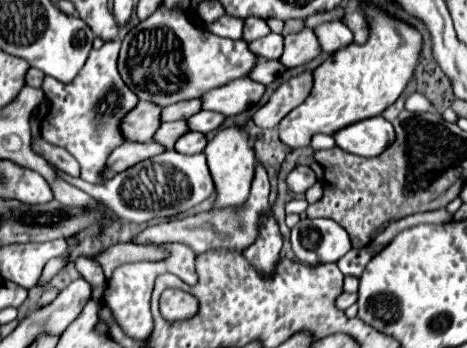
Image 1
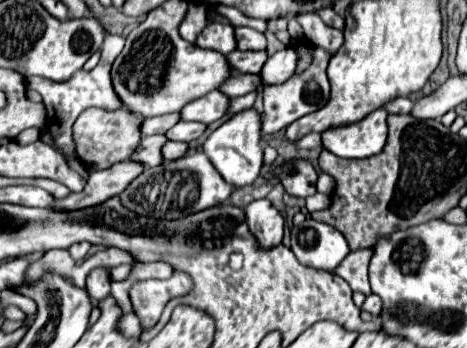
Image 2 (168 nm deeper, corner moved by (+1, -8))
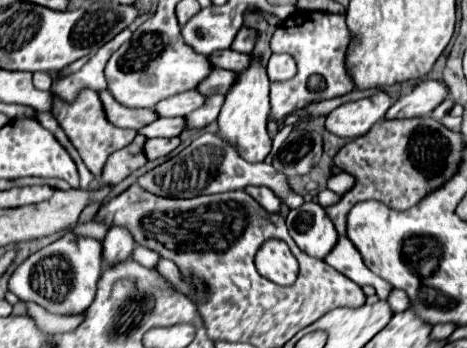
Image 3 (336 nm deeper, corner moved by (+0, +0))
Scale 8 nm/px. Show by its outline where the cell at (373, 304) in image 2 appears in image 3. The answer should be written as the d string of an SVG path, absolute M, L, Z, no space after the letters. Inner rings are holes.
M396 288L388 294L386 302L388 302L388 306L392 308L392 312L402 312L402 310L406 310L406 308L408 308L408 302L406 302L406 292L396 290Z

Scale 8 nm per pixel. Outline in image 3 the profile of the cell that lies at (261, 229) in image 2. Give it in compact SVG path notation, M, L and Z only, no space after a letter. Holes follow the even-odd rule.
M246 186L246 192L268 212L268 214L278 214L280 212L280 200L278 196L266 188L266 186Z

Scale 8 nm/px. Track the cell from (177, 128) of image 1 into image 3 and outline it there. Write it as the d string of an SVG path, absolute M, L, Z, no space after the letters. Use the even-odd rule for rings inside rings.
M138 134L132 144L110 154L106 160L106 166L102 170L102 182L114 186L114 184L122 182L130 172L144 166L148 162L148 158L144 154L144 142L146 142L146 136Z

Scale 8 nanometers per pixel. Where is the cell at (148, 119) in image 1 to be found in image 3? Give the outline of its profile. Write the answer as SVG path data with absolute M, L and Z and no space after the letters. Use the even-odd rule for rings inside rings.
M82 92L82 96L78 96L78 100L74 104L62 104L62 100L54 98L54 108L52 108L52 116L58 120L58 124L64 128L66 136L70 138L70 142L74 144L74 148L78 150L82 162L86 164L86 168L96 176L96 180L100 182L102 178L102 168L106 164L106 158L124 148L126 144L130 144L136 136L136 130L122 130L116 128L114 124L110 124L106 120L106 112L102 108L102 102L98 98L96 92Z

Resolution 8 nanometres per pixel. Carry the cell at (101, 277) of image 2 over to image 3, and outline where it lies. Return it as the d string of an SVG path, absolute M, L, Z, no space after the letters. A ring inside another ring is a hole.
M110 228L106 238L102 240L102 260L104 266L114 266L122 260L130 258L130 252L136 248L134 240L130 240L128 232L122 232L122 228Z

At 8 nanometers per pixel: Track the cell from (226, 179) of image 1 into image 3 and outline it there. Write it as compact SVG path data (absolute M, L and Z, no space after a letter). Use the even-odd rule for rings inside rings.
M252 60L250 68L238 74L238 84L234 84L234 88L230 88L230 92L226 94L226 102L218 116L218 136L224 142L232 144L246 162L264 162L272 148L272 140L266 132L270 114L268 84L270 80L266 76L266 70L258 64L258 60Z

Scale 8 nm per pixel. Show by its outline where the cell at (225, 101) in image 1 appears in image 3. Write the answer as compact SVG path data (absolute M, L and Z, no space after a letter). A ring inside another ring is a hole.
M190 90L190 92L182 92L178 96L170 96L170 100L162 100L162 104L156 104L156 112L160 116L188 116L190 112L198 110L202 104L206 102L206 96Z

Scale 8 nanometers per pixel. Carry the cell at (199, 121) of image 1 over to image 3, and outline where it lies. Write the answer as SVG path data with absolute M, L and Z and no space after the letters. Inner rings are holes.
M158 118L146 128L142 128L140 134L144 134L146 138L156 138L156 136L172 138L172 136L180 136L184 128L186 128L186 118Z

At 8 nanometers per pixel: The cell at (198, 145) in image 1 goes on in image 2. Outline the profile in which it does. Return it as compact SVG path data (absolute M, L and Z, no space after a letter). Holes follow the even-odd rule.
M167 142L163 146L163 150L161 150L163 160L177 160L177 158L181 158L187 152L187 148L189 146L185 142Z

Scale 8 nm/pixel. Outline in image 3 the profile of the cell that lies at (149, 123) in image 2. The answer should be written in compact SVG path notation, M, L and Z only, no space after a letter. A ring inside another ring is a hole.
M100 92L100 100L106 108L108 120L118 128L138 130L138 128L142 128L142 126L146 126L158 118L156 110L134 110L134 108L126 108L126 106L118 104L110 92Z

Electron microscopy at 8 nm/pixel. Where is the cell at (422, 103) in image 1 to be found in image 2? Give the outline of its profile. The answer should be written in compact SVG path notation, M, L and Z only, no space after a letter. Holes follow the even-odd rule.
M395 98L385 104L385 110L389 114L409 114L411 108L413 108L413 102L409 98Z

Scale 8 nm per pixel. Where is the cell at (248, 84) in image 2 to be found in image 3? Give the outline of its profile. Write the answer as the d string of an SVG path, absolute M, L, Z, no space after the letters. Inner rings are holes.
M214 68L210 72L210 76L198 86L198 90L206 96L212 96L212 94L226 94L234 82L236 82L236 72L228 72L228 70L222 70L222 68Z

